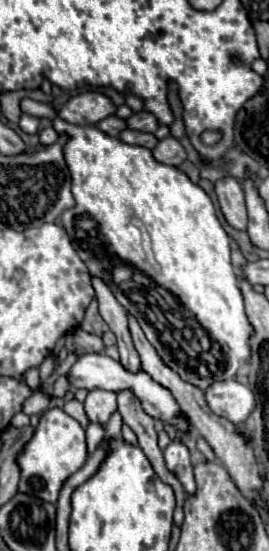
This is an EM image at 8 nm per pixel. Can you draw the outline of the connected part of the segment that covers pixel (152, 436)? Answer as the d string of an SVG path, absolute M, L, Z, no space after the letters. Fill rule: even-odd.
M121 390L117 393L118 411L123 416L123 422L137 434L139 440L139 448L145 452L145 456L151 460L153 470L157 472L157 476L169 484L175 492L177 498L177 506L175 506L175 516L173 522L177 526L183 524L183 502L185 502L185 490L181 486L181 482L177 480L177 476L173 472L167 470L165 460L163 460L163 452L157 446L157 432L153 428L153 418L143 410L140 400L130 391Z

